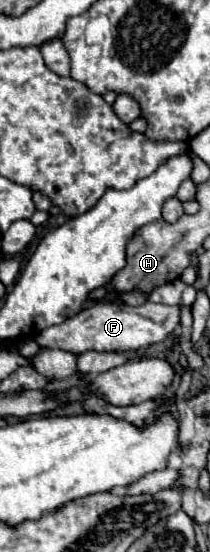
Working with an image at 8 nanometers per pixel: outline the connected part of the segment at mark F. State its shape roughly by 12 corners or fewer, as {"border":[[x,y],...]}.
{"border":[[96,304],[34,340],[40,348],[126,352],[162,342],[182,306]]}

